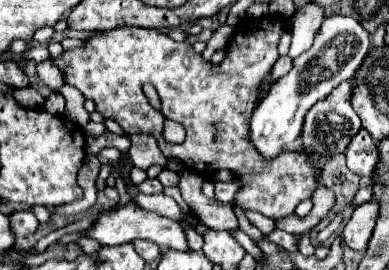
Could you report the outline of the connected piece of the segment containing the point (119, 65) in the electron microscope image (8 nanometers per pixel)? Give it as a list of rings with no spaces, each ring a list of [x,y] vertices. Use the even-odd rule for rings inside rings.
[[[273,16],[261,22],[249,18],[241,20],[235,26],[225,60],[213,64],[193,52],[189,42],[175,42],[159,30],[117,28],[93,34],[83,50],[63,52],[53,62],[63,70],[67,84],[93,100],[97,112],[115,120],[125,132],[155,136],[167,158],[175,158],[195,172],[213,174],[217,170],[231,170],[235,178],[241,180],[235,202],[243,210],[255,210],[267,218],[279,220],[293,214],[299,202],[311,198],[319,176],[315,160],[305,156],[305,152],[287,150],[269,160],[249,144],[249,120],[253,108],[261,102],[261,88],[265,92],[271,88],[267,84],[263,86],[263,80],[271,74],[279,58],[277,44],[283,32],[285,24]],[[143,84],[155,86],[161,98],[159,110],[149,104],[143,94]],[[165,118],[183,124],[187,130],[181,144],[171,144],[163,138]]]

